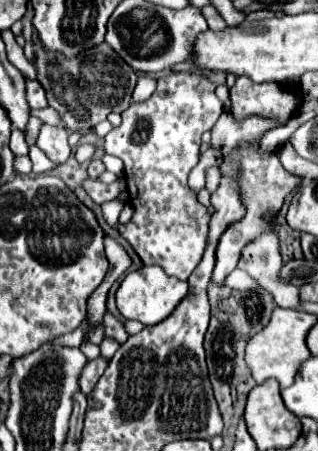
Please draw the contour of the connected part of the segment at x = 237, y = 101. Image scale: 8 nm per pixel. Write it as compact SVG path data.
M240 75L230 89L232 115L242 121L250 115L272 117L282 125L300 107L298 87L280 87L278 83L254 83L250 77Z

